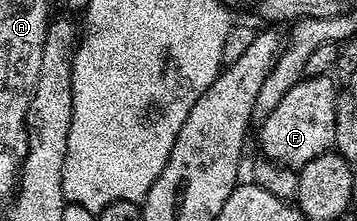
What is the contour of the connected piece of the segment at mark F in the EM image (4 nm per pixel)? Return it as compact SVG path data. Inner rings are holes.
M330 74L302 78L277 104L277 109L265 117L258 128L259 147L266 158L282 167L304 167L313 157L321 157L335 145L336 80ZM335 82L335 83L334 83Z

